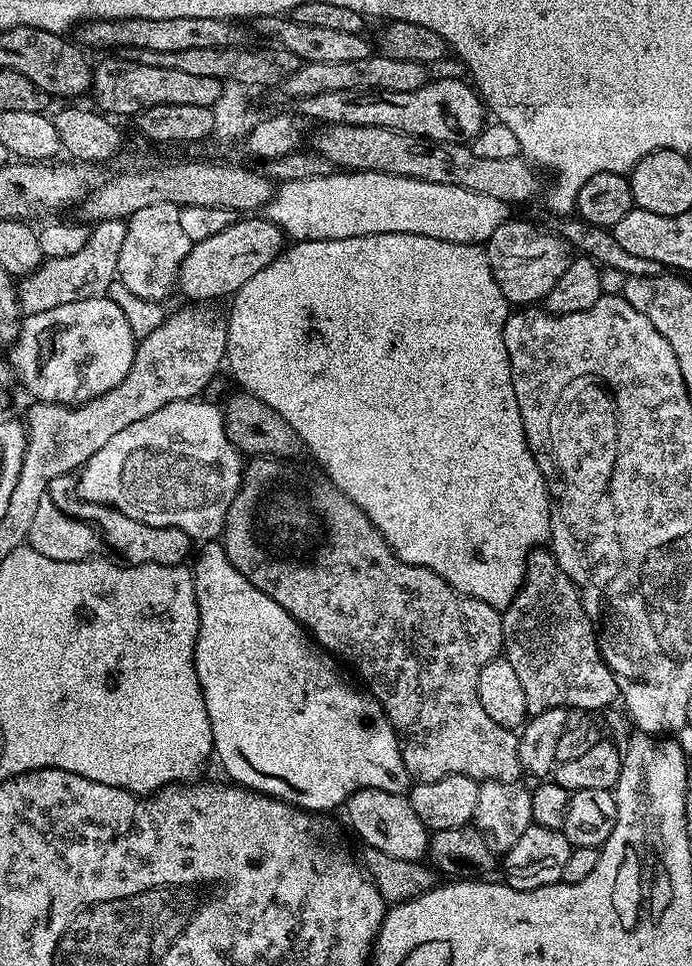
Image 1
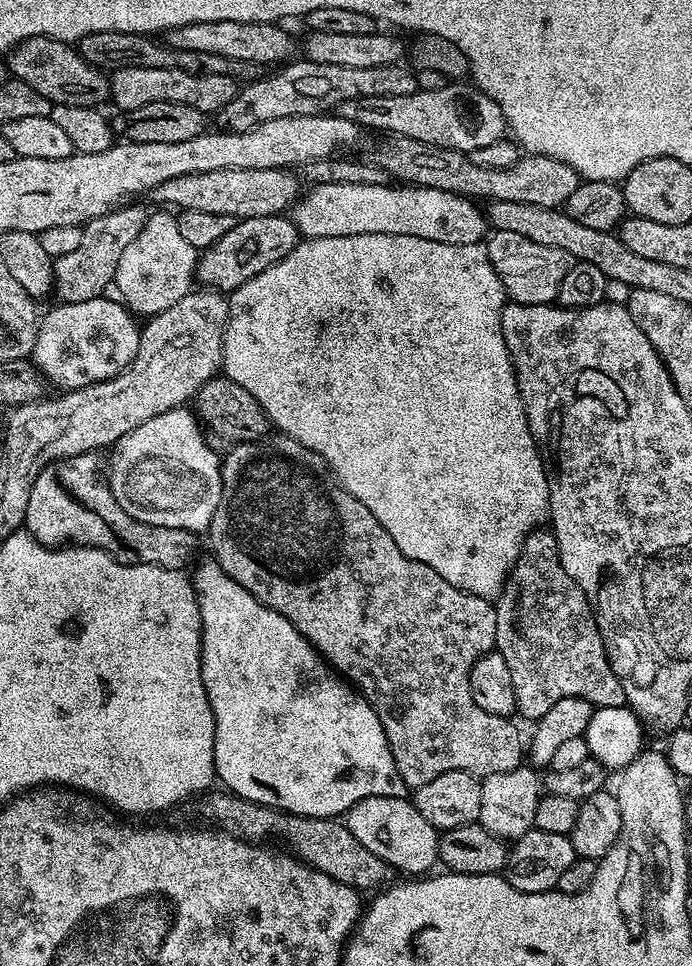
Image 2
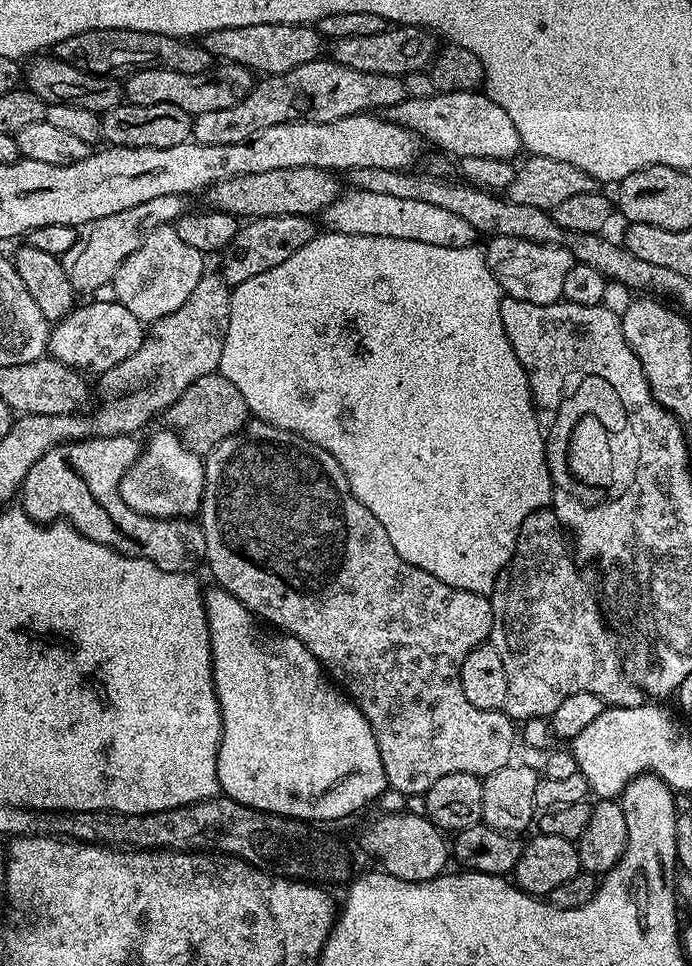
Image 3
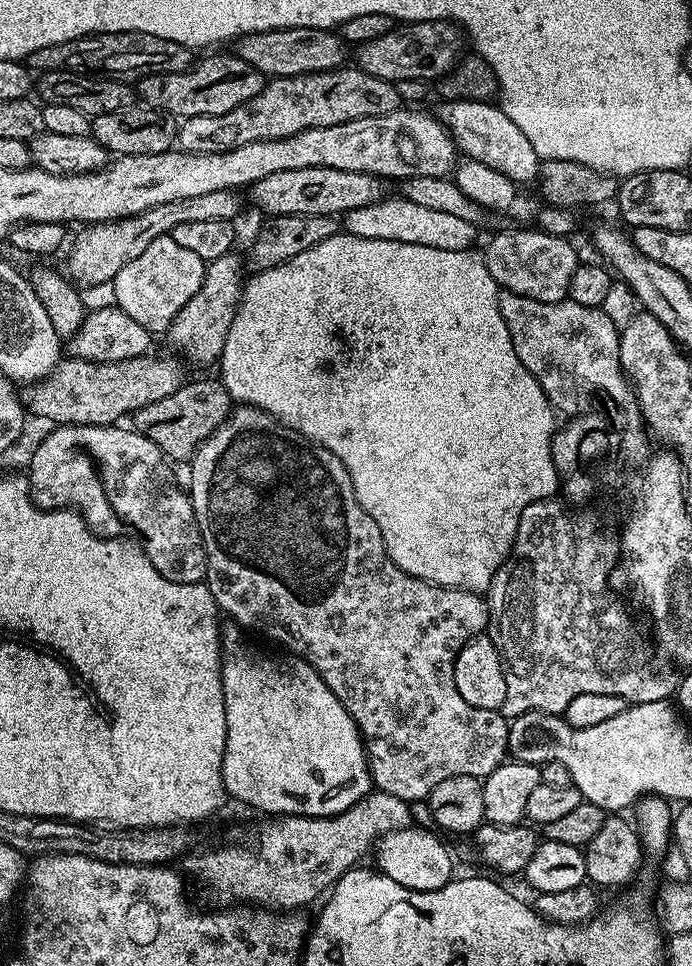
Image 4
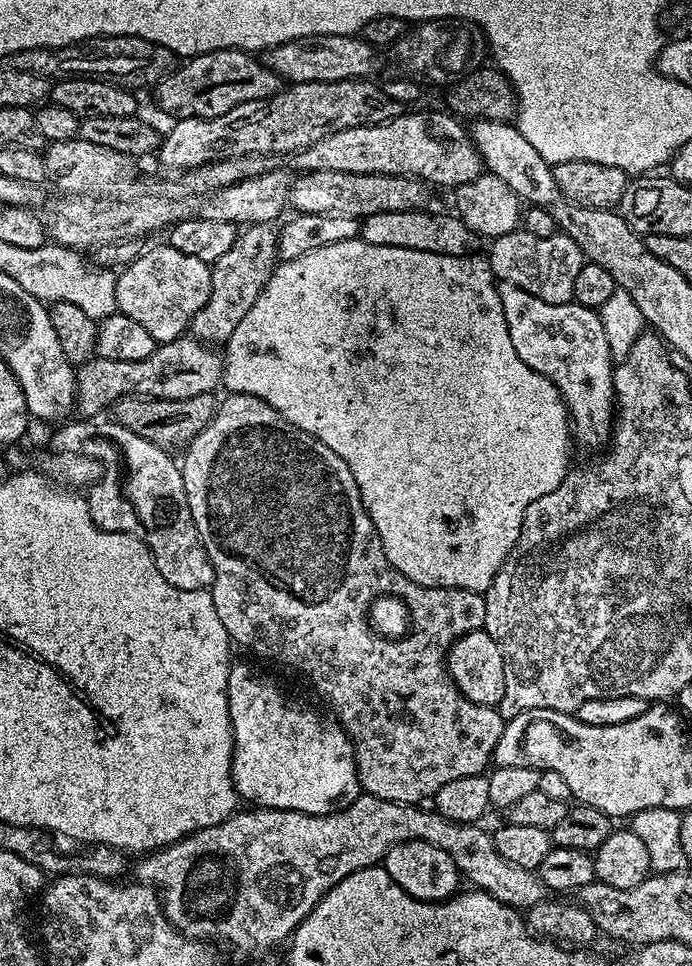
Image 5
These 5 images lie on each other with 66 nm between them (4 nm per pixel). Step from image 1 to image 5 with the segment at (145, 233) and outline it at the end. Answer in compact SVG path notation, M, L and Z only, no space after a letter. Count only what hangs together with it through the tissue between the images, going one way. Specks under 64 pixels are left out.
M167 244L141 251L117 275L116 280L117 311L141 323L157 343L179 339L189 329L192 317L206 304L211 293L211 265Z

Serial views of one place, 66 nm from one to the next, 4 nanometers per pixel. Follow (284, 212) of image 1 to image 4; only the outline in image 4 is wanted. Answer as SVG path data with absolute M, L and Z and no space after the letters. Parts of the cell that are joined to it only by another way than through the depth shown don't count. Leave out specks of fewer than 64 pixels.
M385 198L377 204L358 206L358 210L350 210L342 220L343 227L350 235L358 238L390 239L393 242L418 243L421 246L437 247L441 250L466 251L473 247L472 232L474 225L462 218L454 218L454 214L442 214L442 210L430 210L427 206L418 206L418 202L410 202L403 198Z

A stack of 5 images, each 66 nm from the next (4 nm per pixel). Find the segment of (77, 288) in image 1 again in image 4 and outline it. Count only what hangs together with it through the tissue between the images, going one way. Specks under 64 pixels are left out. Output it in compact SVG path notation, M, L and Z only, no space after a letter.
M214 190L214 194L197 194L195 198L162 202L137 216L123 217L119 221L97 221L85 225L68 256L67 273L75 283L83 287L111 283L128 262L135 260L148 248L152 240L169 235L174 226L182 222L203 222L210 218L235 221L240 212L240 200L236 196L239 195L235 191Z

